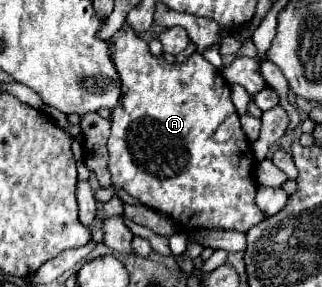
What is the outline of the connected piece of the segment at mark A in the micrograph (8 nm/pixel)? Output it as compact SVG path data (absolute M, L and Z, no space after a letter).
M121 29L111 39L111 59L121 77L123 99L111 113L109 171L113 183L125 189L143 205L169 215L183 231L221 227L247 233L265 219L255 205L257 185L251 177L251 149L239 125L239 115L229 97L229 83L201 53L193 53L185 63L167 63L153 57L147 43L133 29Z

